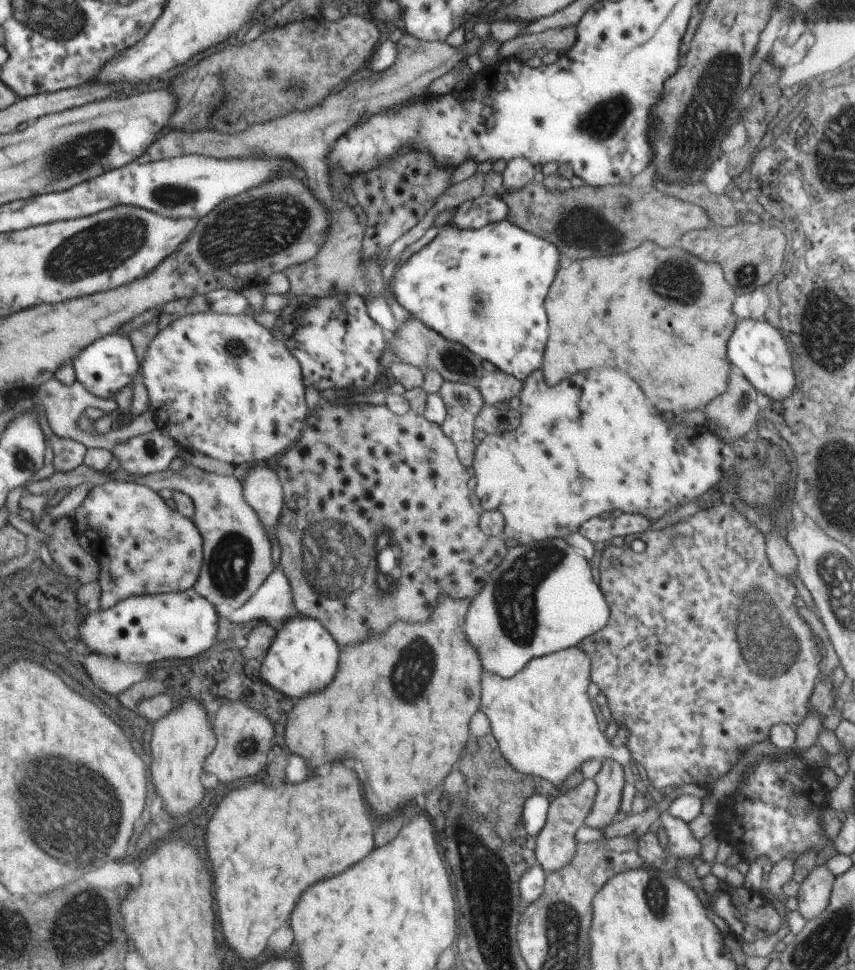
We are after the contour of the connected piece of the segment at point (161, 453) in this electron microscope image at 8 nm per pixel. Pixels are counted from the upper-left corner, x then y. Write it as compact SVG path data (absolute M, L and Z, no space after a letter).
M157 428L118 444L112 452L125 471L131 475L145 475L168 469L179 449L169 434Z

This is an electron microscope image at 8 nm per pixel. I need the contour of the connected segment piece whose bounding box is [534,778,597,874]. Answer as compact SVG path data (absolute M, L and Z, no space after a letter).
M594 779L584 780L566 794L552 798L549 803L547 819L544 828L535 838L535 857L546 874L550 874L567 865L575 856L576 830L585 824L585 818L592 810L597 795L597 782Z

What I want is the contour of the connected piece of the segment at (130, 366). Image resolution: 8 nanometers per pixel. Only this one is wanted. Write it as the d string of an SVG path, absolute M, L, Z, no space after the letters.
M112 333L108 338L100 338L96 346L88 346L88 350L82 350L70 364L74 367L76 381L82 383L90 394L99 399L114 400L116 391L134 382L139 373L139 362L131 340L116 333Z

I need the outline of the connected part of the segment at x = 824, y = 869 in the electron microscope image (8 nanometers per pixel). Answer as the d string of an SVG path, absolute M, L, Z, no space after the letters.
M826 865L815 866L800 885L798 911L809 921L818 917L828 906L835 876Z

